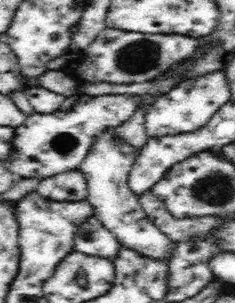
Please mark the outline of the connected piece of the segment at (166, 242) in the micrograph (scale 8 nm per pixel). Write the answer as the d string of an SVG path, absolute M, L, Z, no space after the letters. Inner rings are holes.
M115 128L99 135L91 151L78 167L87 180L86 201L94 208L94 216L109 231L115 232L121 246L135 250L147 258L170 259L176 242L151 223L139 204L138 196L128 188L128 173L134 166L138 149L121 143L115 135Z

